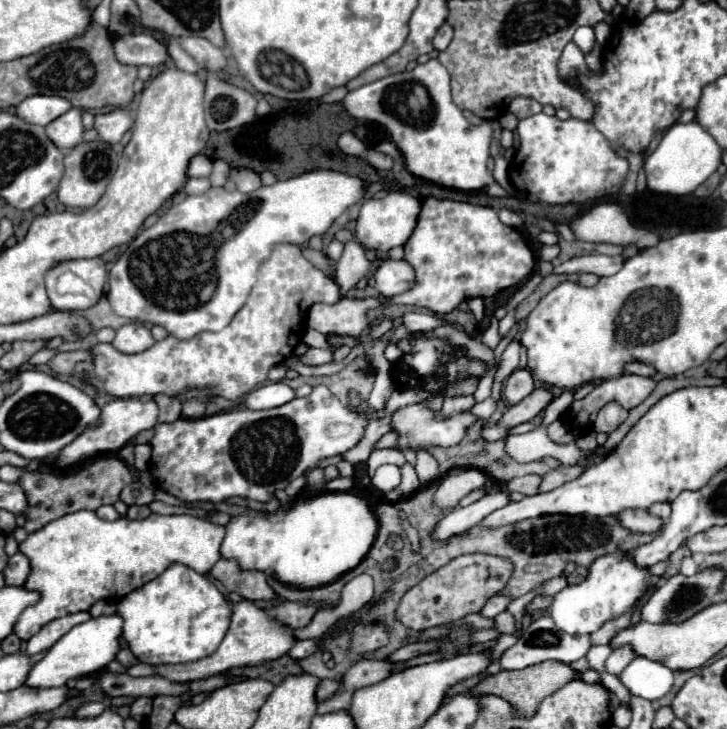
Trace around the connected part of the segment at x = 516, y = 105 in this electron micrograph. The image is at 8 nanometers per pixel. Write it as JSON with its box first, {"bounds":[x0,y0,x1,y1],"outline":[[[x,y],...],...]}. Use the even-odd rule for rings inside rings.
{"bounds":[509,96,543,120],"outline":[[[523,96],[515,98],[515,100],[509,104],[509,112],[513,112],[519,120],[523,120],[523,118],[527,118],[527,116],[531,116],[531,114],[541,112],[541,108],[543,108],[543,106],[541,106],[537,100],[533,100],[533,98],[523,98]]]}

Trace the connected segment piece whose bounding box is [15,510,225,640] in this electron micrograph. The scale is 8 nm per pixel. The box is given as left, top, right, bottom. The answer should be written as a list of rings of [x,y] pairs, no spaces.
[[[91,510],[65,514],[63,518],[57,518],[49,522],[47,526],[43,526],[41,530],[29,534],[25,542],[19,544],[19,550],[31,560],[31,574],[25,586],[29,590],[39,590],[41,600],[19,616],[15,624],[15,634],[21,640],[29,640],[33,634],[41,630],[41,626],[45,626],[47,622],[55,618],[89,610],[97,600],[121,600],[129,592],[141,588],[143,584],[163,574],[171,564],[185,564],[199,574],[207,574],[215,566],[215,562],[221,558],[219,546],[223,538],[225,538],[225,526],[219,526],[189,514],[171,514],[171,516],[151,514],[145,520],[129,520],[123,516],[115,522],[101,520]]]

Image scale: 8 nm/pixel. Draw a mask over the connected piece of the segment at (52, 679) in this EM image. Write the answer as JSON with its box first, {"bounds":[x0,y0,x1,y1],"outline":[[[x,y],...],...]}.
{"bounds":[27,614,123,688],"outline":[[[119,614],[111,616],[99,616],[91,618],[83,624],[73,626],[47,654],[43,660],[39,660],[29,678],[27,686],[31,688],[53,688],[53,686],[65,686],[67,680],[83,678],[99,674],[107,668],[109,662],[115,660],[117,652],[121,650],[121,632],[123,632],[123,618]]]}

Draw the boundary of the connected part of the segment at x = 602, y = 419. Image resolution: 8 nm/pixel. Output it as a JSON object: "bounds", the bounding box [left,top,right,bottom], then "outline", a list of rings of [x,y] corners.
{"bounds":[593,402,627,434],"outline":[[[609,402],[607,406],[603,406],[599,410],[599,416],[595,420],[593,430],[611,434],[617,426],[621,426],[625,422],[625,418],[627,418],[627,410],[623,406],[619,406],[617,402]]]}

